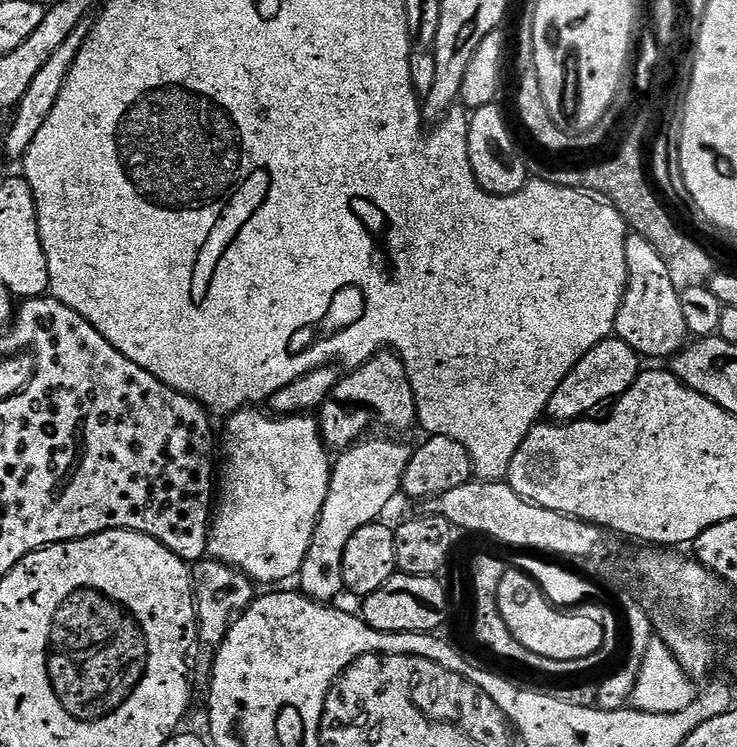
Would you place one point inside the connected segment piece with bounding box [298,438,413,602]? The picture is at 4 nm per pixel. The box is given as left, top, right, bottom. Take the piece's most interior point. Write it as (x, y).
(365, 478)

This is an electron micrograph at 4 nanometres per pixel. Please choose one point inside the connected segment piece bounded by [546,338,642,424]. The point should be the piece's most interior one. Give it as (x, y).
(605, 373)

